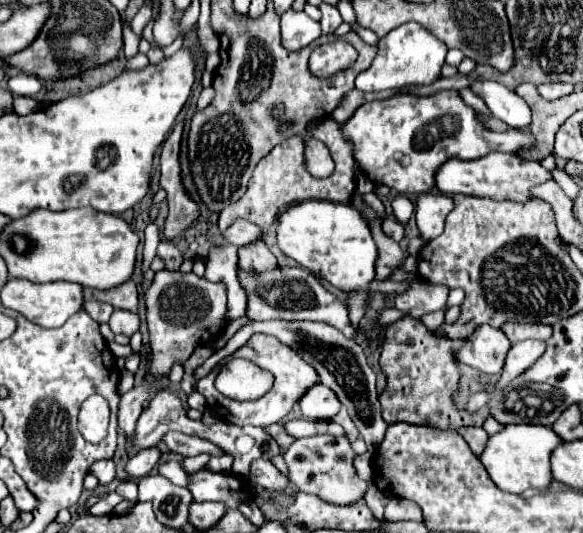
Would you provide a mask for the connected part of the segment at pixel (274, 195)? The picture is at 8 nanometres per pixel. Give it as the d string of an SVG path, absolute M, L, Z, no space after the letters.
M331 119L323 121L321 125L317 125L311 131L313 137L321 139L333 161L335 161L335 171L331 177L327 179L313 179L307 171L305 171L305 161L303 161L303 141L293 137L287 139L279 145L275 145L269 155L265 155L255 171L253 177L249 181L247 193L233 205L225 207L219 213L219 229L225 231L235 219L247 219L259 227L271 227L275 221L275 215L279 211L283 211L283 207L291 205L291 203L299 203L301 199L327 199L327 201L341 201L341 203L349 203L353 193L355 193L355 169L353 169L353 157L351 157L351 145L343 139L343 135L339 135L339 125Z

